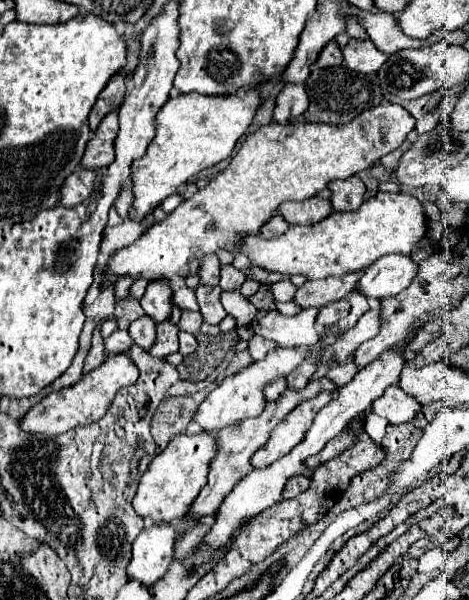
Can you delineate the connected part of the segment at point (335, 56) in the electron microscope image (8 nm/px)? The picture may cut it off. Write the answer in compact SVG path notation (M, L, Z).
M333 40L321 50L321 54L317 58L317 66L327 68L327 66L341 66L341 64L343 64L343 54L341 54L341 48L337 46L337 42Z

